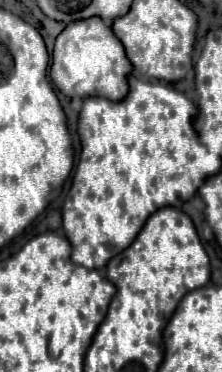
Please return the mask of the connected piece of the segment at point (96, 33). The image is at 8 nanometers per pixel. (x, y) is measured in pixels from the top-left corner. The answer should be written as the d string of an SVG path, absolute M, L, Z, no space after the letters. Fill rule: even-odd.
M98 17L68 25L56 39L50 77L54 85L68 97L106 97L110 101L122 101L128 93L130 73L132 65L126 57L122 43L114 37L112 29Z

